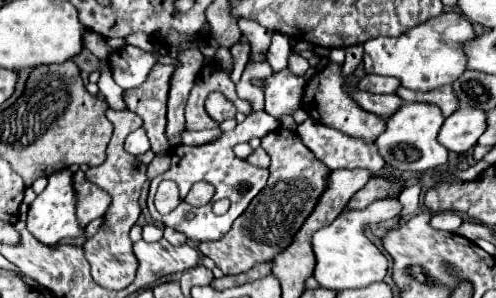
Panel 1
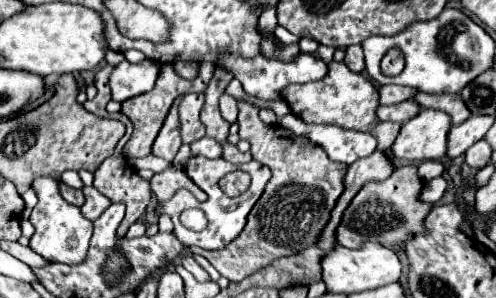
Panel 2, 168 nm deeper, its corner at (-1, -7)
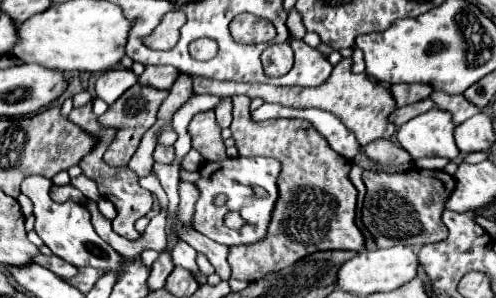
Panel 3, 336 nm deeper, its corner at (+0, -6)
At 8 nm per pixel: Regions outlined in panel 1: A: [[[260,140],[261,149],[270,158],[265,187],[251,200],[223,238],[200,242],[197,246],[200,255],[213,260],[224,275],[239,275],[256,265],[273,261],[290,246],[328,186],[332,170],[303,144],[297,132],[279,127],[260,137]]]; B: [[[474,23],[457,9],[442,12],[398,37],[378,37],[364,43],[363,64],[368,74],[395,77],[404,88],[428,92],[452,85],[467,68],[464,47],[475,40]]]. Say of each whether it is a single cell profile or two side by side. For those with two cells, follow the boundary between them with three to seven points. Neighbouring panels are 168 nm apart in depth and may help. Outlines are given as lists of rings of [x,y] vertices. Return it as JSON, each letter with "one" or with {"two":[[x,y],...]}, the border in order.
{"A":"one","B":"one"}

